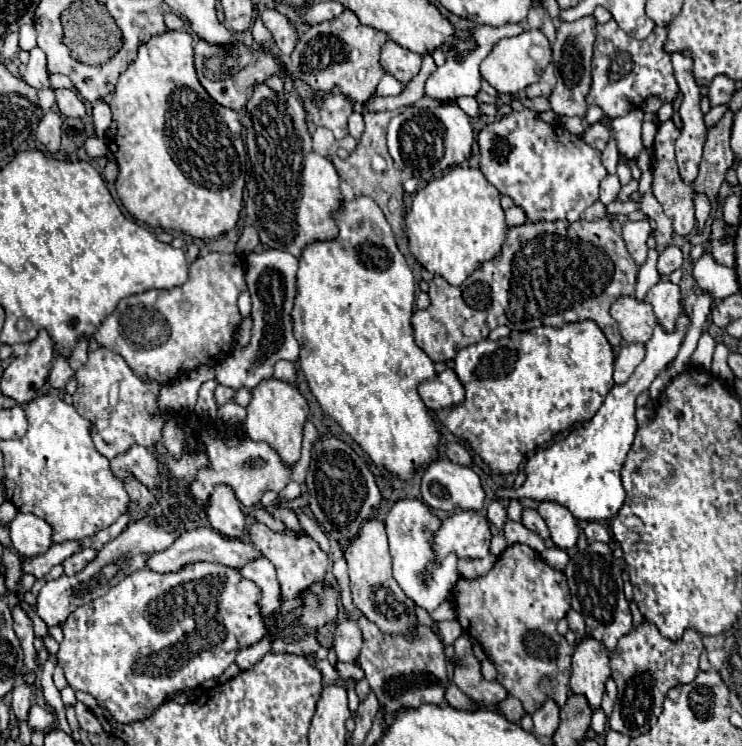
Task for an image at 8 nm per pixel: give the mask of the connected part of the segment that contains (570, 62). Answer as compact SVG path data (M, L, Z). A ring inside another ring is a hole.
M584 16L576 22L562 22L556 30L556 42L552 44L554 52L554 72L556 72L556 88L550 94L550 106L558 116L586 116L586 96L592 84L592 46L596 40L596 18Z

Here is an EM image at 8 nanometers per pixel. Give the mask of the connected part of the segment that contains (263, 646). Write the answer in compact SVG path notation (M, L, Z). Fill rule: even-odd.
M264 636L258 644L254 644L254 646L246 648L246 650L242 650L242 652L238 654L238 658L236 658L236 666L238 666L242 672L254 668L254 666L256 666L256 664L270 652L270 646L272 646L272 640Z

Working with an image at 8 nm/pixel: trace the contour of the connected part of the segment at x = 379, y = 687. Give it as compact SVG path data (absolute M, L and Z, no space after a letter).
M360 616L356 622L364 640L358 664L366 672L366 680L376 694L380 706L384 708L384 730L404 708L418 708L422 704L436 704L444 708L448 704L444 692L450 680L444 646L428 626L418 624L416 632L410 636L386 636L376 624L372 624L364 616Z

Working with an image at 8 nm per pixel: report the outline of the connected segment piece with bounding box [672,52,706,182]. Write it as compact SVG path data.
M672 52L672 66L674 66L674 76L678 80L680 92L684 96L682 106L680 106L680 116L684 122L684 128L680 132L680 138L676 140L676 162L680 168L680 174L686 182L694 180L694 176L698 174L698 164L700 164L700 156L702 156L702 146L704 146L704 138L706 138L706 124L704 124L704 114L700 110L700 86L694 80L692 74L692 58L682 54L682 52Z

